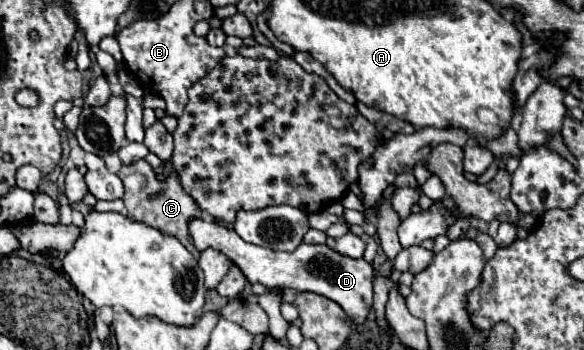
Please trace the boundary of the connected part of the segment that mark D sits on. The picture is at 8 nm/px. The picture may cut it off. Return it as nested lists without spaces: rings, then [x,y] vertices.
[[[207,218],[203,220],[193,220],[189,224],[189,232],[193,238],[193,246],[203,252],[207,248],[215,248],[223,252],[231,262],[235,262],[247,280],[261,282],[267,288],[295,288],[299,292],[315,292],[331,298],[337,302],[347,316],[355,324],[363,324],[369,316],[371,304],[373,304],[373,264],[365,262],[363,258],[347,258],[341,256],[339,252],[331,250],[329,246],[313,246],[313,244],[301,244],[295,252],[277,252],[277,250],[267,250],[261,246],[251,246],[249,242],[243,242],[235,230],[227,230]]]

